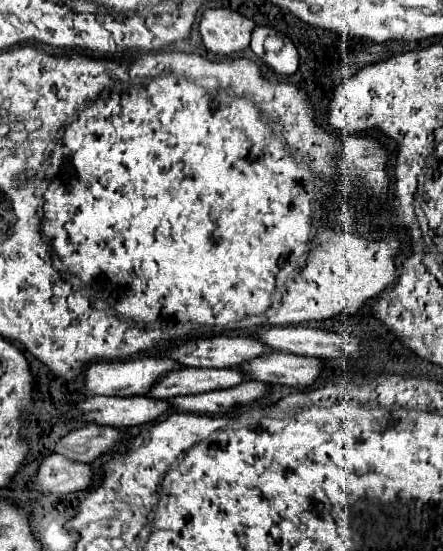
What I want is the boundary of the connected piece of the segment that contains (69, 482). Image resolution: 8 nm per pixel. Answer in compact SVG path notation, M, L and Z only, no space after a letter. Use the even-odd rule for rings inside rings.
M61 454L47 456L37 472L35 488L41 492L77 492L95 482L95 472L85 462L67 462Z

